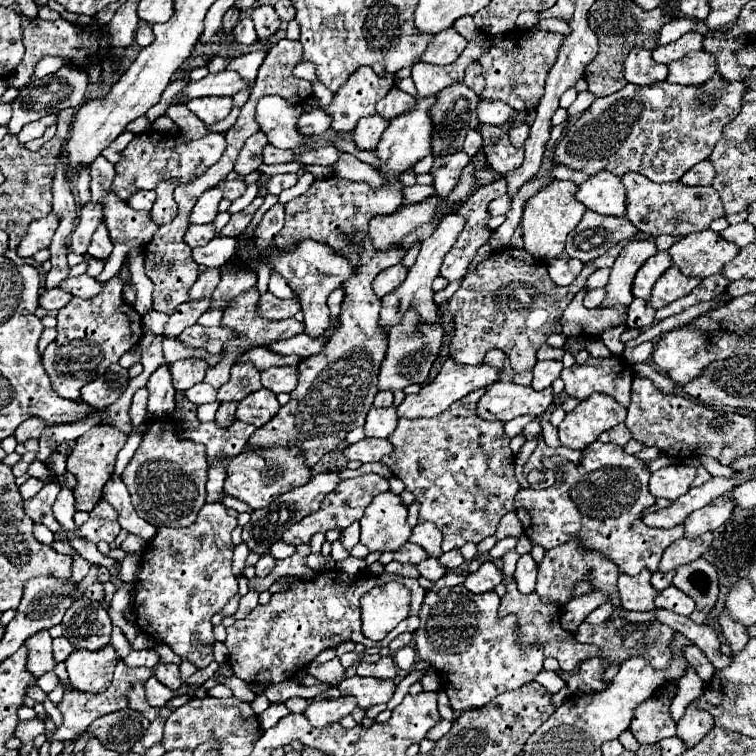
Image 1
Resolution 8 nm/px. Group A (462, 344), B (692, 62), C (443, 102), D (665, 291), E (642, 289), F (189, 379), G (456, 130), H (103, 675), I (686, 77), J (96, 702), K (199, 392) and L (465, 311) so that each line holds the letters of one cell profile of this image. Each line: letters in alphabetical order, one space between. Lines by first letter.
A L
B I
C G
D
E
F
H
J
K

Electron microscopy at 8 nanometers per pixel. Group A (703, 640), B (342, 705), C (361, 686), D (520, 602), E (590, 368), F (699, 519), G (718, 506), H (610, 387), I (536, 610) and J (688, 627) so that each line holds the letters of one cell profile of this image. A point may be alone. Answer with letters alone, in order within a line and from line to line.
A J
B
C
D I
E H
F G

